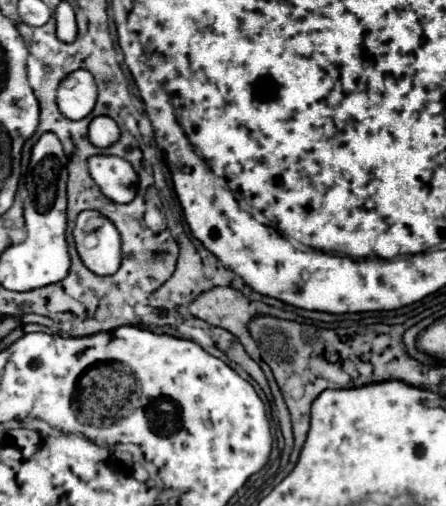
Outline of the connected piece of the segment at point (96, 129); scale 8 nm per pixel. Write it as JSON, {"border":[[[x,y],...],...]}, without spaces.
{"border":[[[96,116],[92,122],[90,122],[90,128],[88,128],[88,138],[94,146],[98,148],[108,148],[112,146],[118,138],[120,138],[120,130],[118,130],[118,124],[108,118],[108,116]]]}

